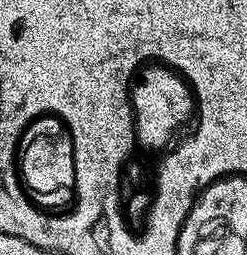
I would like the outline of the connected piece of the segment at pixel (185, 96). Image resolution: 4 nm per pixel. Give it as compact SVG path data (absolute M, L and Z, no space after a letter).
M152 58L146 66L138 64L128 64L127 73L127 92L125 96L126 108L129 110L129 123L131 128L128 130L128 142L131 146L138 148L142 146L148 150L154 150L154 154L161 156L166 151L166 144L182 144L193 140L198 136L200 128L200 118L202 112L198 110L196 98L192 98L192 90L186 86L186 82L180 78L180 74L162 58Z

